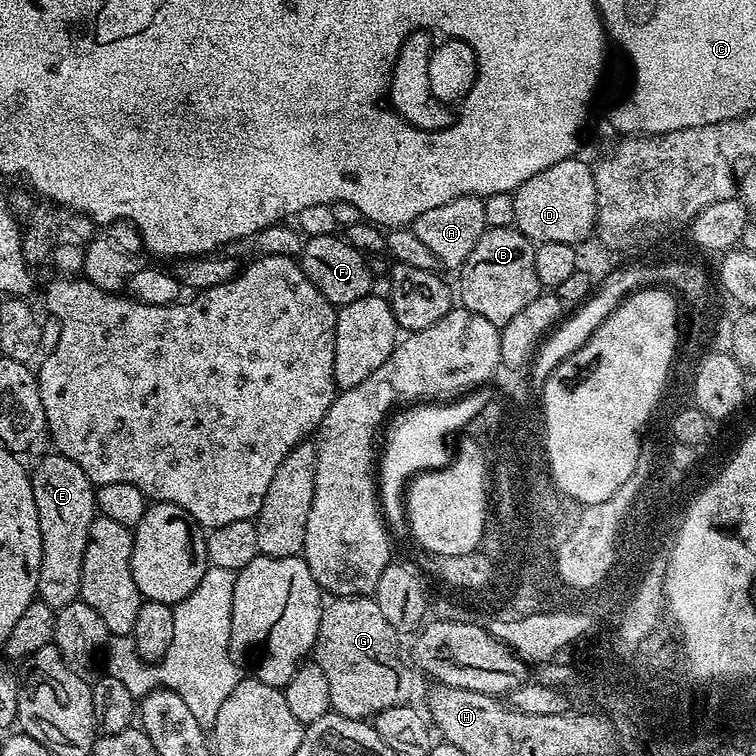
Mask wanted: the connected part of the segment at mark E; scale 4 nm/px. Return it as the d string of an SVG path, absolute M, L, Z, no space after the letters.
M49 451L49 456L44 456L36 464L36 469L31 469L30 475L32 478L32 489L34 490L34 506L38 506L38 526L42 534L42 558L40 559L40 573L38 574L38 586L36 594L39 600L46 602L46 606L54 609L59 609L62 606L70 606L70 602L80 599L80 587L82 586L82 558L86 554L86 542L90 538L90 526L96 521L96 488L93 485L89 476L84 473L82 466L78 466L78 462L70 462L70 458L61 456L59 452Z

